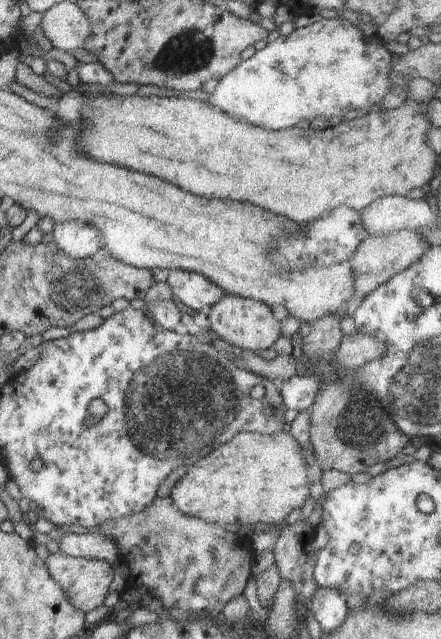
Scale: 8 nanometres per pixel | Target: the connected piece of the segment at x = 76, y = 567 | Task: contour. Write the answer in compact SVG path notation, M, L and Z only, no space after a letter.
M62 551L50 553L45 563L50 576L63 588L72 606L86 614L104 604L113 579L113 569L110 563L103 560L73 557Z

